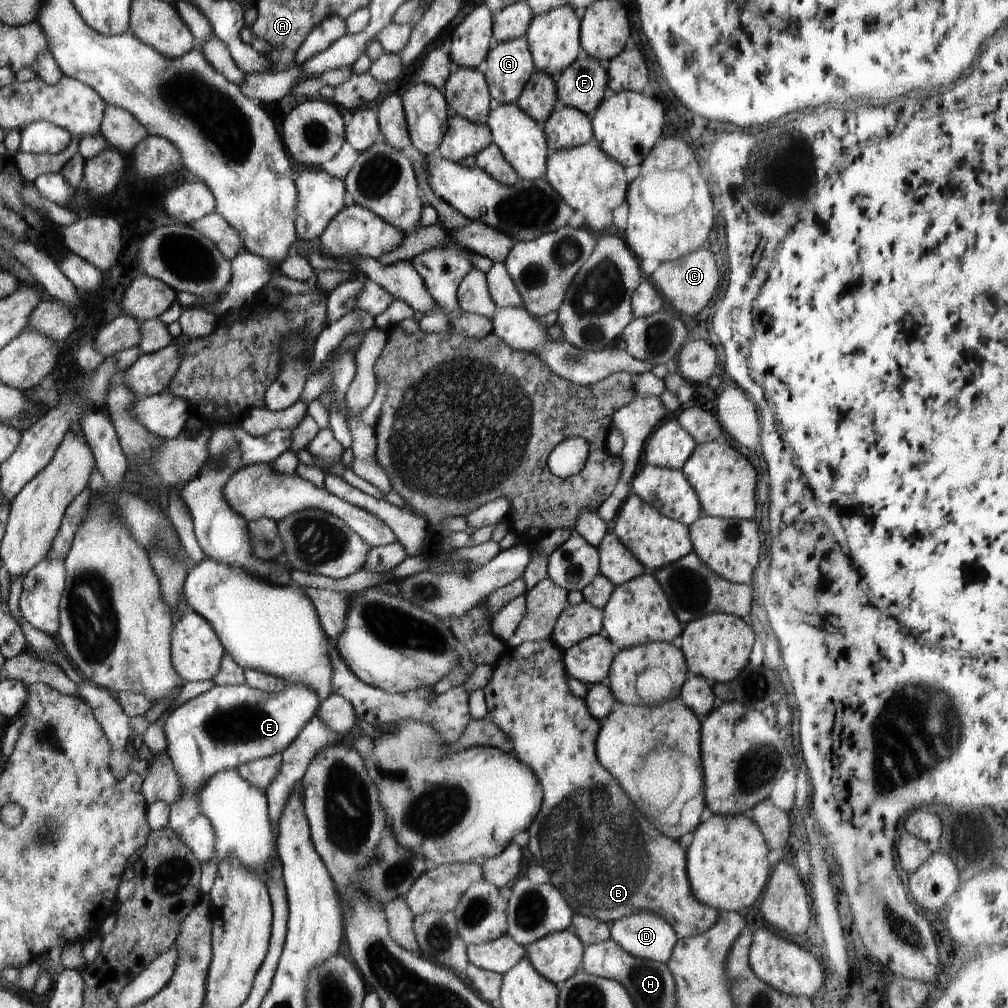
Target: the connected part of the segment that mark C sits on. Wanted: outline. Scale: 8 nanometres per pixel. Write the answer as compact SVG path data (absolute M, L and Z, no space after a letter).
M704 248L695 250L682 258L661 263L650 279L660 294L668 298L673 311L679 316L680 314L696 316L712 300L718 288L718 272L716 272L714 255L710 249Z

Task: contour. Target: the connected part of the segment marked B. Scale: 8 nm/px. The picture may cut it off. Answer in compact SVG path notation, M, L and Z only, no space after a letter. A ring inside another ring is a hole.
M551 638L522 643L515 649L506 647L492 666L491 682L481 688L492 722L510 736L512 753L530 766L542 786L542 808L534 824L528 828L530 852L550 874L550 883L562 893L573 913L604 921L611 926L615 920L627 915L658 912L673 926L678 937L703 934L716 924L719 911L703 905L690 890L686 876L686 853L677 838L671 838L662 830L662 834L658 834L622 792L621 784L600 764L595 746L601 722L590 714L582 698L570 692L566 682L569 675L564 666L564 653ZM656 888L670 888L674 896L672 908L654 908Z

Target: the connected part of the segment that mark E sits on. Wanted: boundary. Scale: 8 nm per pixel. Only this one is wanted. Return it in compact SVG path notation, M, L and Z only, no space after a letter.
M304 684L286 685L284 692L267 693L246 685L214 685L205 693L184 702L178 707L171 707L164 715L164 734L166 734L166 748L174 772L178 774L182 784L180 798L169 808L169 827L178 835L178 838L186 844L194 858L200 864L214 862L216 852L214 844L217 844L214 836L214 828L206 820L206 816L198 808L198 794L202 786L222 770L234 770L240 764L246 764L252 760L266 758L280 754L286 747L290 746L296 736L300 734L305 724L317 716L320 698L314 690L310 690Z

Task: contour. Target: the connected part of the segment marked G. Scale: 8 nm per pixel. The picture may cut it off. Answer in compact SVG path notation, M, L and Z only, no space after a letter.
M527 38L493 43L483 62L482 73L495 105L517 104L535 71Z

